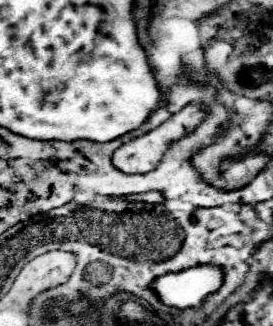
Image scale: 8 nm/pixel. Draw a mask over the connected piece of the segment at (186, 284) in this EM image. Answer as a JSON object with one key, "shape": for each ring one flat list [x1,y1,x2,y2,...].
{"shape":[[199,264,155,278,149,288,165,306,179,310,199,310,207,296,223,286,223,272,217,264]]}

